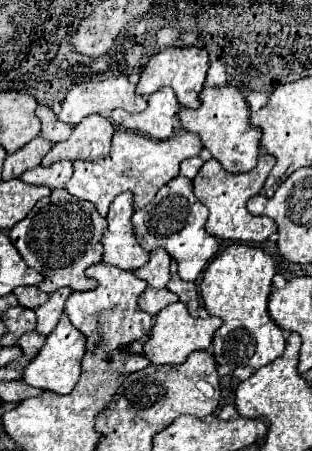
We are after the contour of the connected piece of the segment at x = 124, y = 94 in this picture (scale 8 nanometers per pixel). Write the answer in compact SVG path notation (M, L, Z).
M126 76L76 84L64 98L58 120L76 126L90 114L108 112L114 108L124 108L126 112L142 112L146 108L146 102L140 102L134 94L134 84L130 84Z

